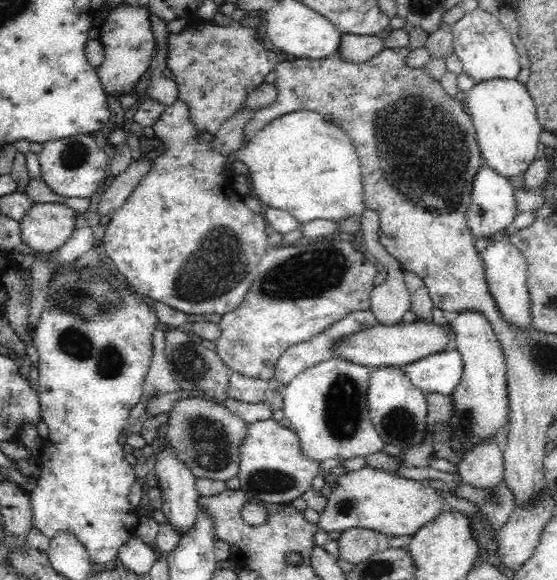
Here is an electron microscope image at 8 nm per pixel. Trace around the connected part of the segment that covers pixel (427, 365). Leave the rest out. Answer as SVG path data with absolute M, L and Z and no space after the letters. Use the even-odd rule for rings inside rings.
M453 345L447 351L400 367L410 383L425 393L451 395L463 377L463 359Z

